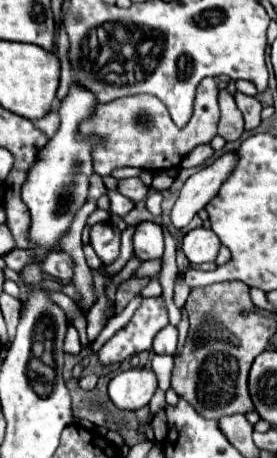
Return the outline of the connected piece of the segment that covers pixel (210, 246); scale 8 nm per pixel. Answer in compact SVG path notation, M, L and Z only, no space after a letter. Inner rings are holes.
M194 228L184 236L182 250L192 264L214 262L220 250L218 236L208 228Z

